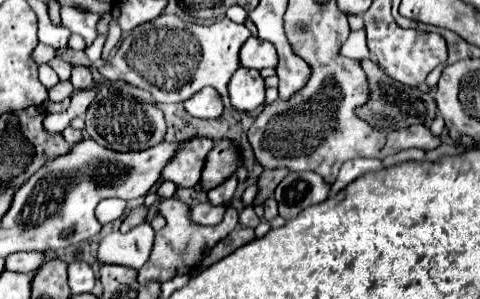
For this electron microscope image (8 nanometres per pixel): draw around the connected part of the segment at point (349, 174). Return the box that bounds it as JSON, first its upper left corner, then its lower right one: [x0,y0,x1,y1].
[331,158,383,194]

